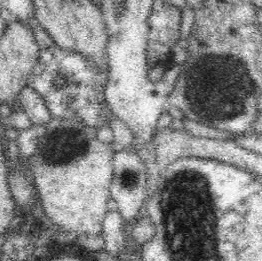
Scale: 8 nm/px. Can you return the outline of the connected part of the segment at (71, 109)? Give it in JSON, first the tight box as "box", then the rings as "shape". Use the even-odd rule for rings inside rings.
{"box":[29,24,111,129],"shape":[[[40,24],[33,26],[33,34],[39,47],[39,58],[35,68],[33,68],[33,76],[29,86],[33,87],[43,97],[52,118],[78,120],[95,129],[109,124],[111,112],[109,109],[105,109],[106,102],[104,99],[108,67],[99,69],[97,65],[87,61],[81,53],[57,47],[55,41]],[[59,75],[65,76],[68,81],[68,86],[63,90],[57,90],[52,85],[54,78]]]}

